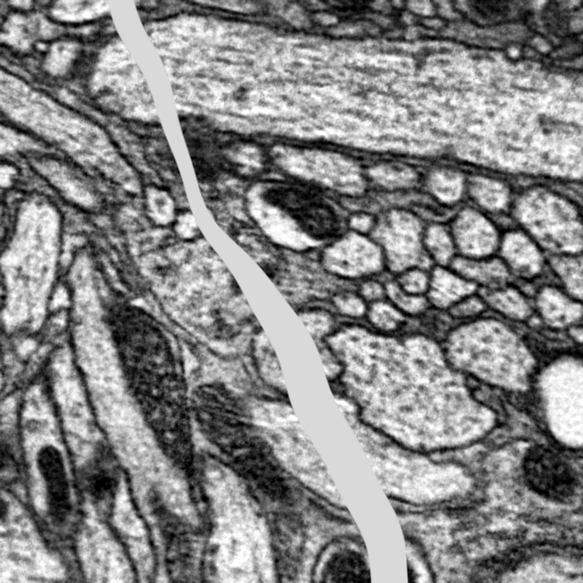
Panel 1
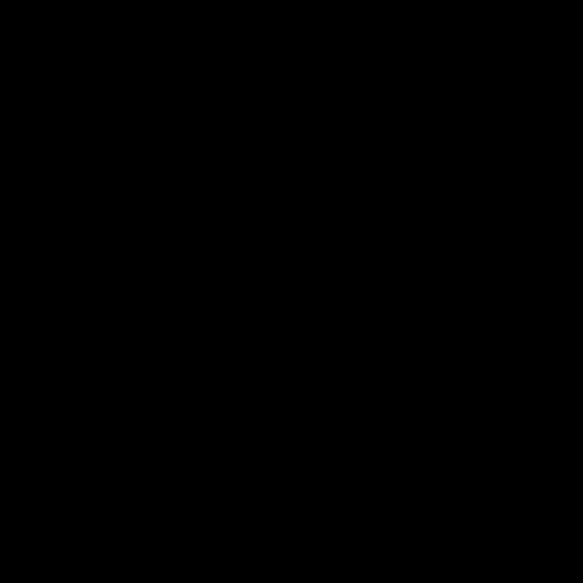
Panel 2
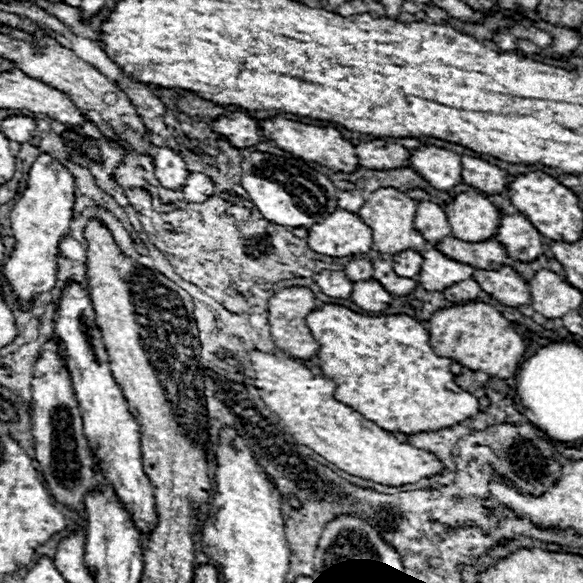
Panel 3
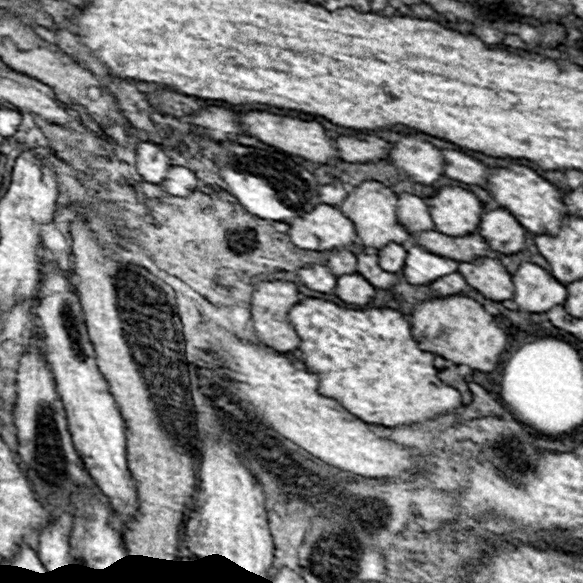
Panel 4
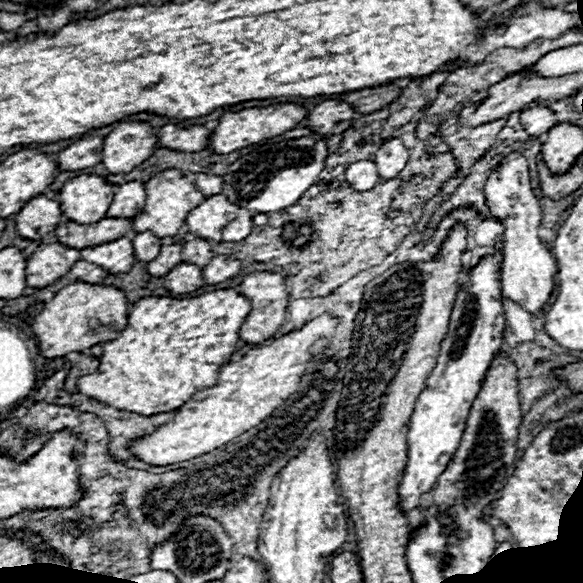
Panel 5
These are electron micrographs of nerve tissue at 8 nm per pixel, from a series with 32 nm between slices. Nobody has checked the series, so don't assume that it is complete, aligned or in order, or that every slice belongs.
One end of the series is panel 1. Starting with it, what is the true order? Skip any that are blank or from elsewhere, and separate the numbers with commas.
1, 3, 4, 5

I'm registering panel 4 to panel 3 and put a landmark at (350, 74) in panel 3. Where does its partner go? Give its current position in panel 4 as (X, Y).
(334, 69)

